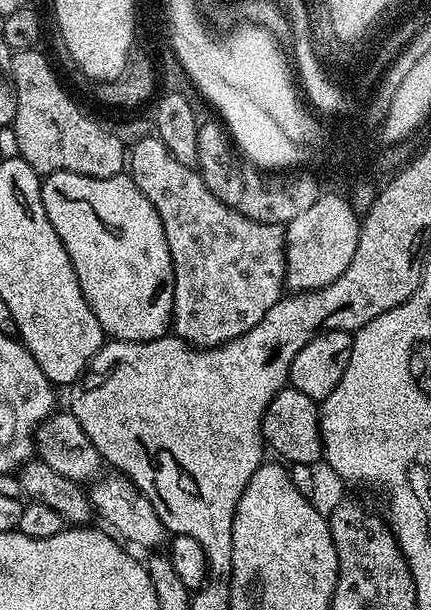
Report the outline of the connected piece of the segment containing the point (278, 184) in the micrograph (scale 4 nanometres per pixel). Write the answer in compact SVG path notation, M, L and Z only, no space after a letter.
M203 121L198 127L198 164L204 184L228 208L240 212L257 222L277 222L285 224L300 216L300 212L312 208L318 199L320 187L310 172L282 172L275 176L263 172L259 167L249 163L236 149L223 123Z

